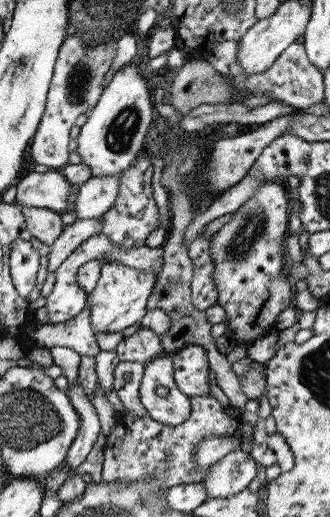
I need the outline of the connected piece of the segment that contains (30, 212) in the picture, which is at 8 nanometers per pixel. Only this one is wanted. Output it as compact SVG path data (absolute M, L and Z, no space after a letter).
M22 206L21 210L25 218L25 224L29 234L36 238L36 243L41 242L43 246L52 246L64 230L62 218L56 211L49 208L27 208Z

